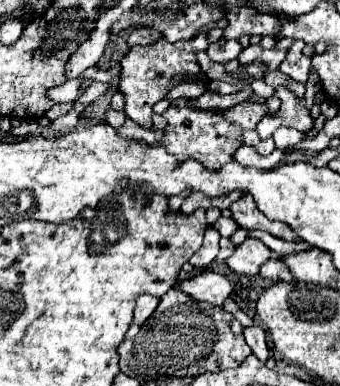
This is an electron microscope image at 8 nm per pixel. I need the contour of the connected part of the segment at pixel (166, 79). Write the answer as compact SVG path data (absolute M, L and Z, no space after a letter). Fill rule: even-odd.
M198 33L196 37L182 41L182 43L166 43L166 39L158 39L156 43L148 45L148 47L132 47L128 51L128 55L120 61L122 65L122 79L118 83L118 89L124 93L126 97L126 107L124 113L136 121L140 127L152 131L152 107L164 99L168 95L168 91L174 87L174 75L194 75L200 77L198 81L194 81L198 87L206 87L208 81L202 79L204 73L200 69L200 63L196 59L196 55L200 51L206 51L210 45L208 41L208 33Z

